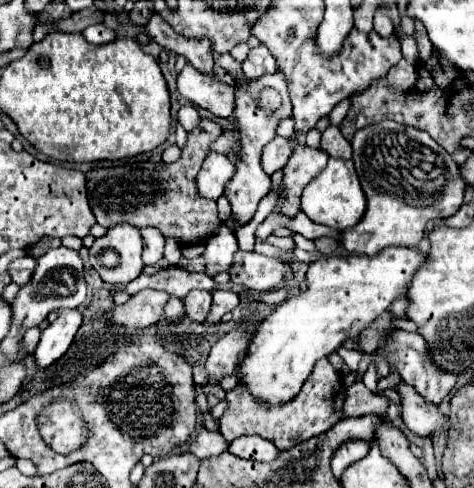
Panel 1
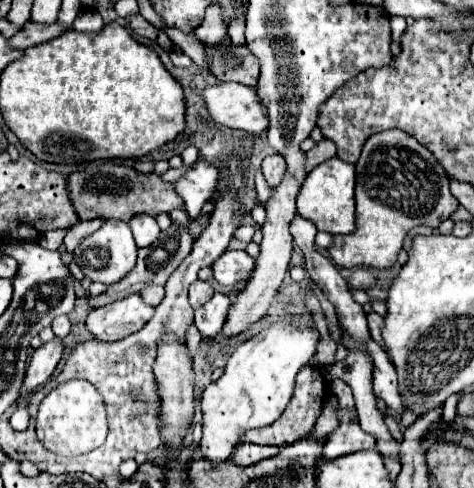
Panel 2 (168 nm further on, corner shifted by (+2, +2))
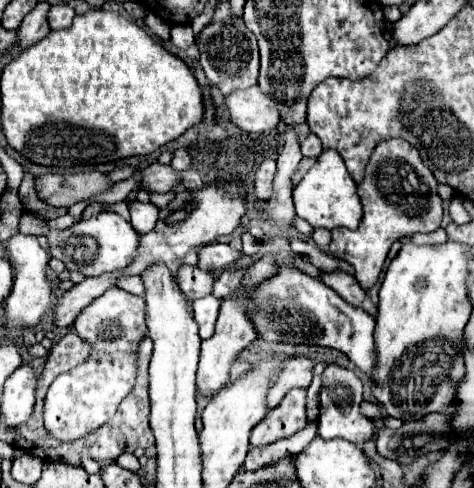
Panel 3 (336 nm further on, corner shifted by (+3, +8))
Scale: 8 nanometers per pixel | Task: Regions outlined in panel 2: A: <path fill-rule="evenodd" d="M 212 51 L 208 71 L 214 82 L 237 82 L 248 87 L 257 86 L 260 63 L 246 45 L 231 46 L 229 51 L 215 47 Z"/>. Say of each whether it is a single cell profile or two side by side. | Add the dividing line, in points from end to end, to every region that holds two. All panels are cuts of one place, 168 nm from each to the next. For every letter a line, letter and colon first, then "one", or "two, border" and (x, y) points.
A: one

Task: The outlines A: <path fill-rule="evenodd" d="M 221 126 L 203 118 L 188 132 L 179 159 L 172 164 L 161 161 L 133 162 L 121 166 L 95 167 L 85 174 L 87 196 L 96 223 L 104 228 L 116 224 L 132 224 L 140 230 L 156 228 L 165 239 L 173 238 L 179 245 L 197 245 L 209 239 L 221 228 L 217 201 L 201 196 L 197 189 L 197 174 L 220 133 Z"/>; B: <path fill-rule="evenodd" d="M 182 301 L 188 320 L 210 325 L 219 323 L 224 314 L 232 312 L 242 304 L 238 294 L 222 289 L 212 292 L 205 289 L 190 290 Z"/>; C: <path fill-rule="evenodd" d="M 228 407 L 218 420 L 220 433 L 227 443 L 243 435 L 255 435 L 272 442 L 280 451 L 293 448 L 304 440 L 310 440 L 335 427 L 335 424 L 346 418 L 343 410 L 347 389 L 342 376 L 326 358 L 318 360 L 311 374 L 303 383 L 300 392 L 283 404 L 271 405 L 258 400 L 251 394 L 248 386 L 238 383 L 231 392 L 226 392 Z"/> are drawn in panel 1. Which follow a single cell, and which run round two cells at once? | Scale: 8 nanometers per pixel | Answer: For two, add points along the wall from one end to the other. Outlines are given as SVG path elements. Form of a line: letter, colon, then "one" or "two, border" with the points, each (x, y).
A: one
B: two, border (212, 292), (208, 316), (204, 321)
C: one

